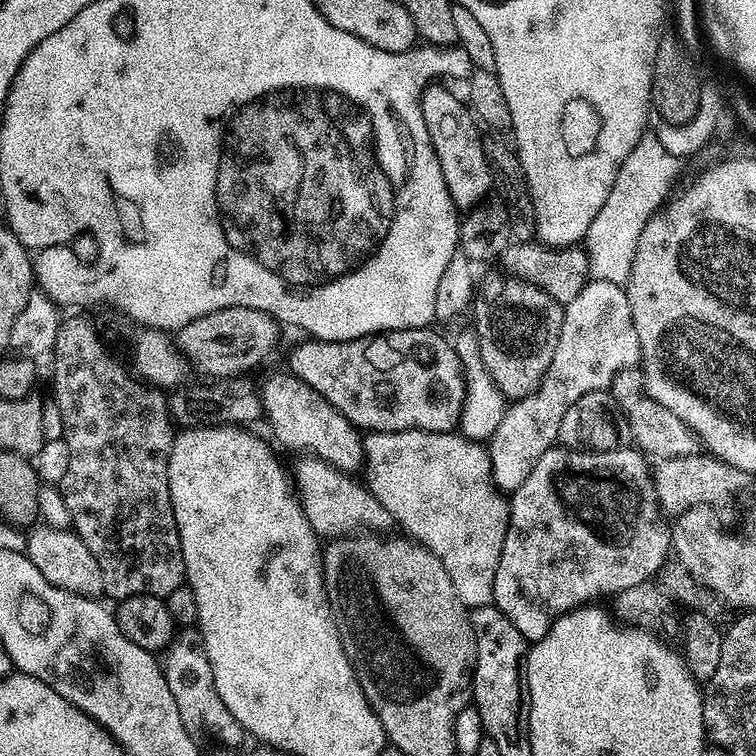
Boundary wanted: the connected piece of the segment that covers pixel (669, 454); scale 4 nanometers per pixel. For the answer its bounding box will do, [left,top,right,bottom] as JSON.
[610,367,698,462]

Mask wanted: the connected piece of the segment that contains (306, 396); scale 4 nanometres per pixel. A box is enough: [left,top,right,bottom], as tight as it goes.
[262,376,365,474]

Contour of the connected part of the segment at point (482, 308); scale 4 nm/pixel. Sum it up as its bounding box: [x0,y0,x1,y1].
[474,279,564,401]

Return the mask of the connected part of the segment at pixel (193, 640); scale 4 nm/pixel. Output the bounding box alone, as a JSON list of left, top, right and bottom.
[164,626,246,750]

